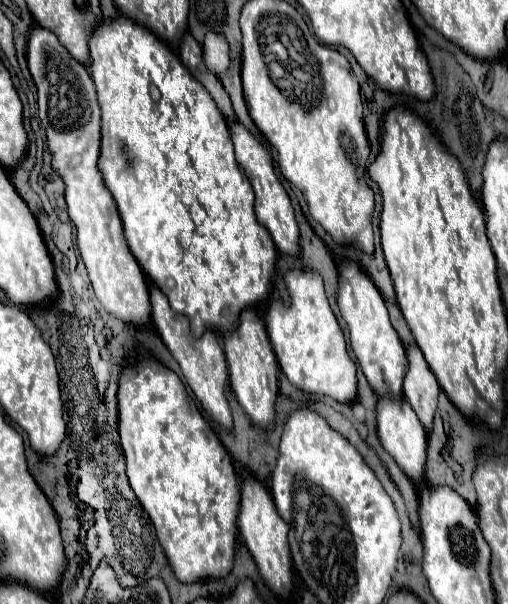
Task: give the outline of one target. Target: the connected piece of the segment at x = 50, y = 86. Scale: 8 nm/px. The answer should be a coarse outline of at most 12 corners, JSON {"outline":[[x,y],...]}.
{"outline":[[44,27],[26,57],[52,167],[102,307],[150,321],[98,163],[100,107],[86,67]]}

